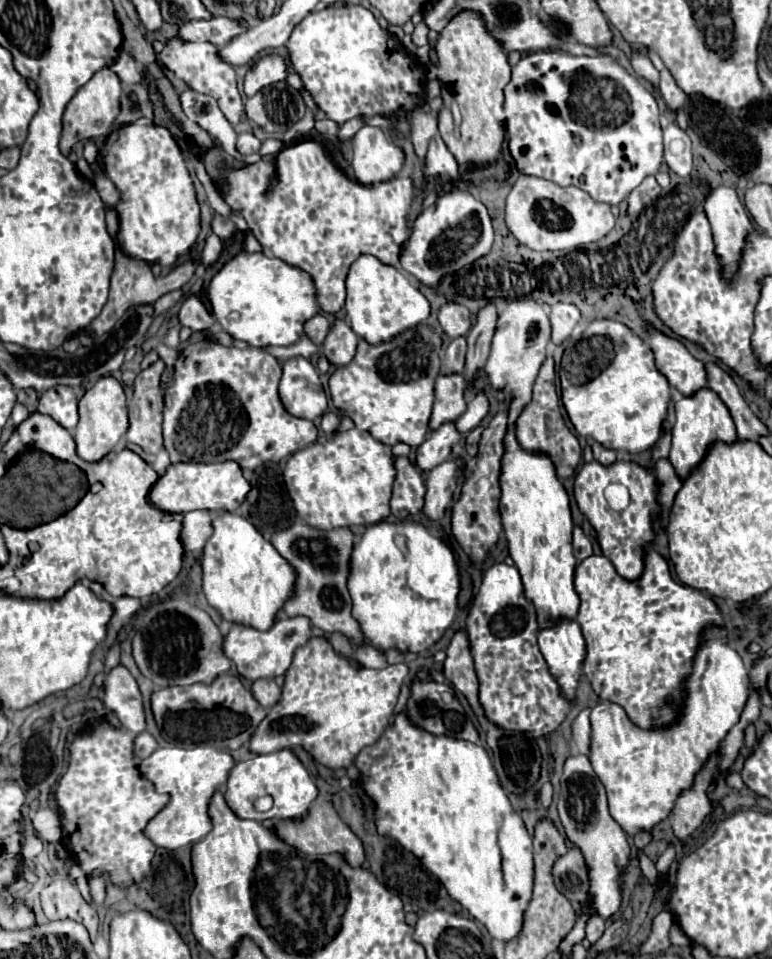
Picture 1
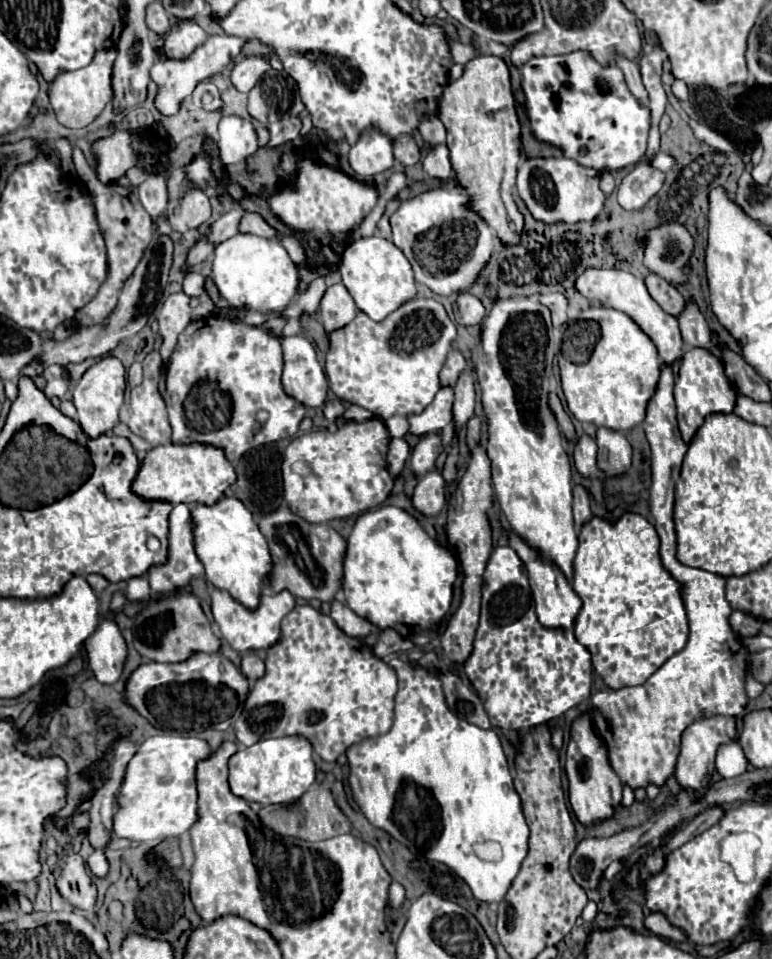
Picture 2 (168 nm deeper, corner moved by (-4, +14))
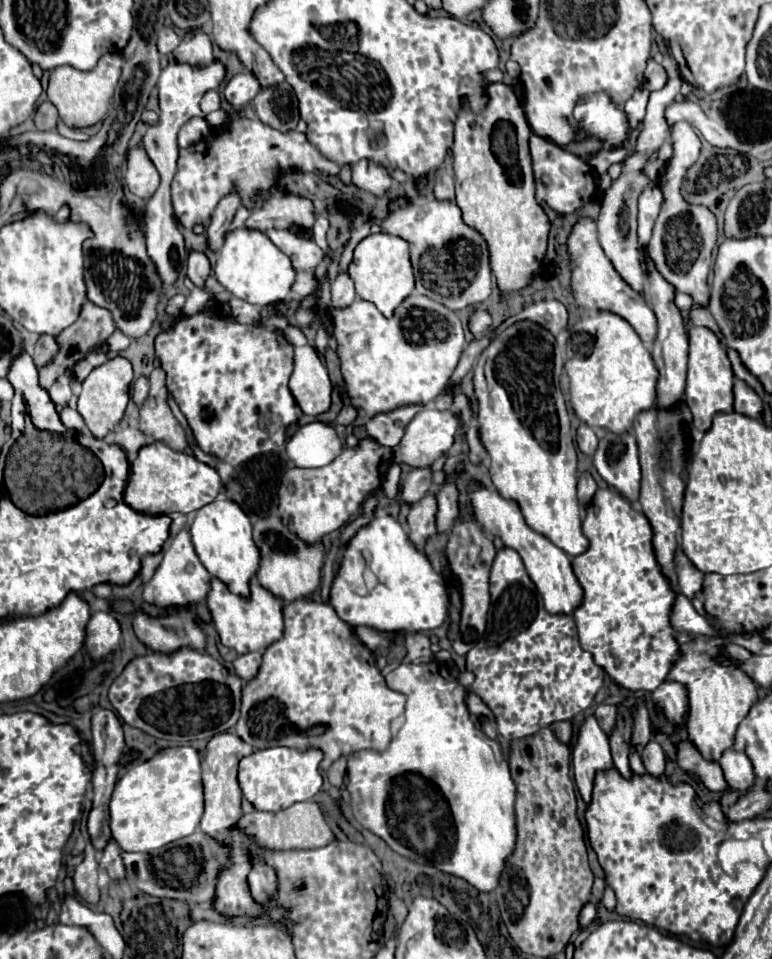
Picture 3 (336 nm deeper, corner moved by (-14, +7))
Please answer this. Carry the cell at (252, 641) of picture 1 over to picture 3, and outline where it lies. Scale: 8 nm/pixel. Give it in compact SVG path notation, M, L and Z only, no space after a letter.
M210 578L210 590L208 590L208 596L206 596L206 604L210 608L214 626L216 626L218 636L220 636L220 642L226 648L236 650L238 654L260 652L260 650L268 648L272 642L282 638L282 632L284 632L282 606L268 590L264 590L258 584L256 578L252 578L248 598L232 594L220 580Z

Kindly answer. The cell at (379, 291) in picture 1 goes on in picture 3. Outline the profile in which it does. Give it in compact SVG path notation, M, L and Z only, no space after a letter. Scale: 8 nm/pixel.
M386 232L368 234L354 248L354 260L348 266L348 274L356 284L358 298L372 302L386 318L390 318L396 306L414 290L414 274L408 258L408 242Z

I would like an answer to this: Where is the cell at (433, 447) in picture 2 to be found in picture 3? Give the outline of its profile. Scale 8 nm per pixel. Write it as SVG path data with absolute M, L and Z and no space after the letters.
M424 468L424 470L412 470L404 484L402 484L402 490L400 490L400 496L402 496L402 502L406 504L416 504L416 500L422 500L428 490L430 490L430 482L432 482L432 472L430 468Z

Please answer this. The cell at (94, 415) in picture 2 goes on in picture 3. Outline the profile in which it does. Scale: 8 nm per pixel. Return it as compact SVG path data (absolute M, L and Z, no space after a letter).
M116 356L104 362L102 366L94 368L82 382L82 392L78 396L78 412L96 438L104 438L122 420L126 404L130 400L130 382L132 382L132 364L122 356Z

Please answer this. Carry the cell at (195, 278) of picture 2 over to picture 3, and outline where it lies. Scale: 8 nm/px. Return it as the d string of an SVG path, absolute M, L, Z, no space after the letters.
M190 252L188 256L188 278L196 284L202 286L204 280L210 274L210 262L202 252Z

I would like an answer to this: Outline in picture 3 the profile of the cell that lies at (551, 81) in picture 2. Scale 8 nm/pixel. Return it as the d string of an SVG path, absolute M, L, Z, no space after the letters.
M608 94L584 96L574 110L574 118L580 122L582 132L602 140L606 146L618 146L626 140L626 114L610 100Z

